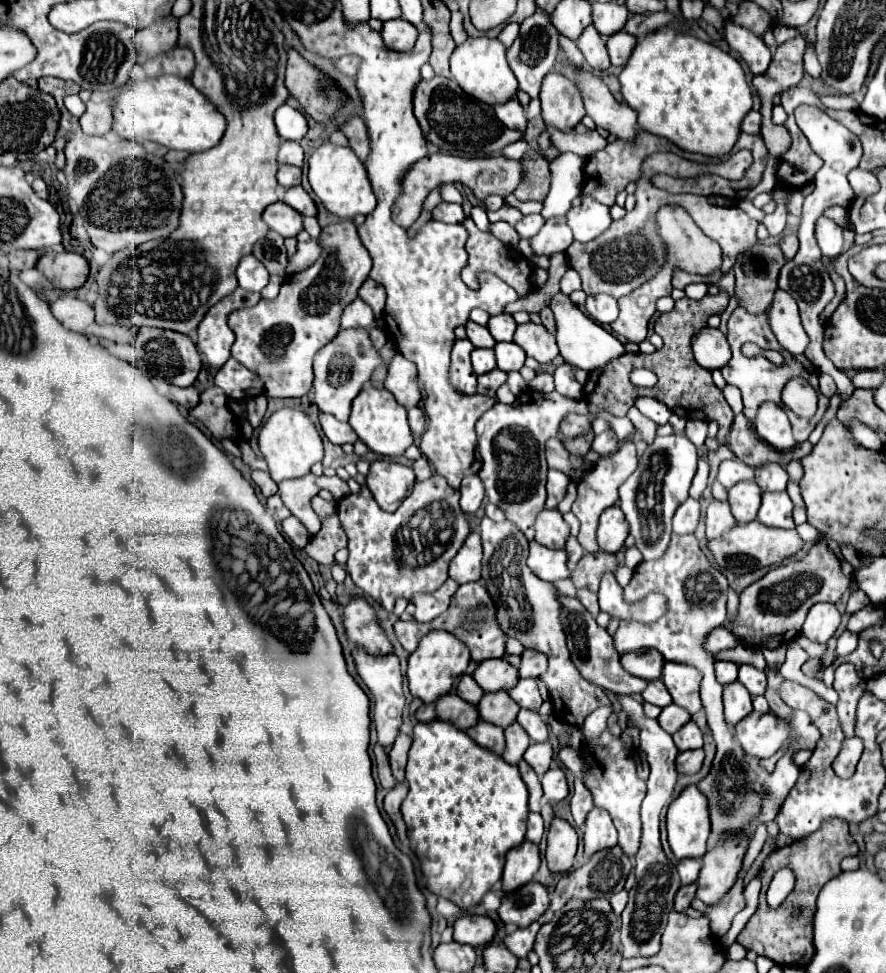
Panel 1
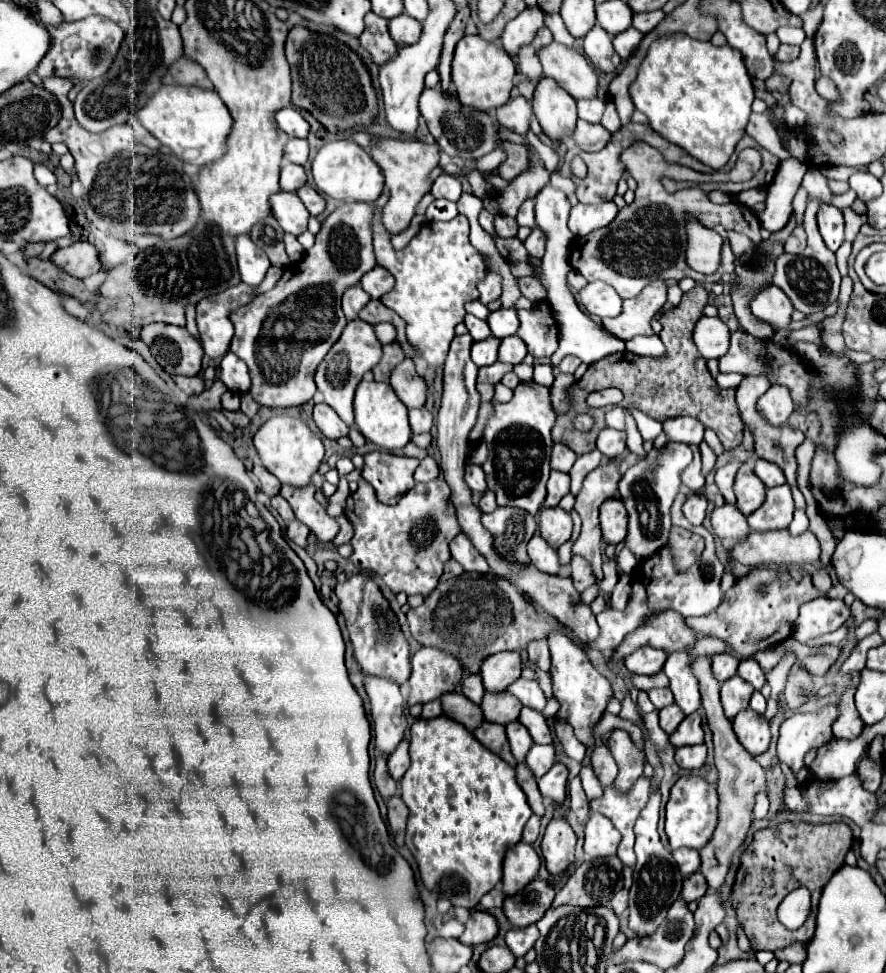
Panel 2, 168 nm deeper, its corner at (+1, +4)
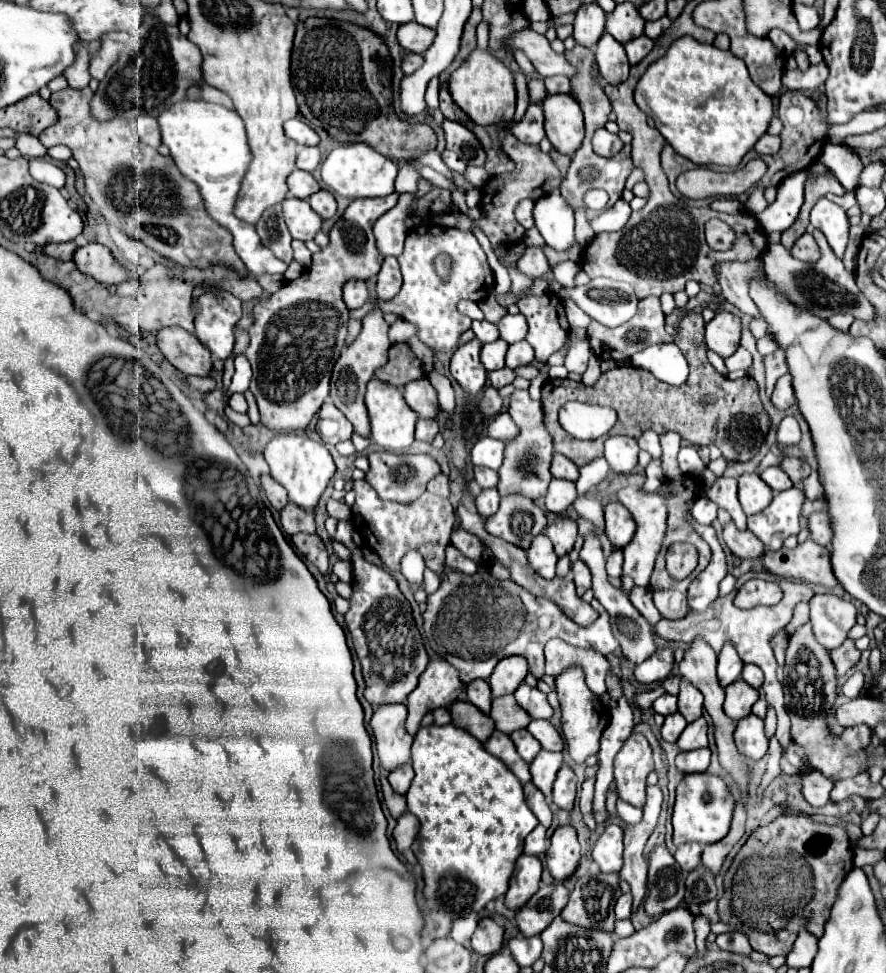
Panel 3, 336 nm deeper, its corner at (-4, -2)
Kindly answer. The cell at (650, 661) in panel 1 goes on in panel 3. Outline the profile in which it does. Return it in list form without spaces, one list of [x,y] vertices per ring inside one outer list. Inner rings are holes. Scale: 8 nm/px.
[[[657,649],[655,655],[635,667],[635,679],[639,683],[661,683],[671,675],[673,663],[675,661],[671,649]]]

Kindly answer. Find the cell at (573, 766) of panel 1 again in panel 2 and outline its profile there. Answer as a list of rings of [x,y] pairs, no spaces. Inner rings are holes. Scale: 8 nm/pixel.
[[[582,767],[580,779],[582,779],[582,785],[584,785],[584,791],[586,791],[588,799],[600,799],[600,797],[602,797],[604,789],[602,789],[602,785],[598,783],[592,767]]]

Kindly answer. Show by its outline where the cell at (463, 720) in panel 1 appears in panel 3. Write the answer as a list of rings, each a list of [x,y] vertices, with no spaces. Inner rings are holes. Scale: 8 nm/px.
[[[455,701],[451,707],[451,717],[453,717],[453,725],[469,731],[473,737],[477,737],[481,743],[485,743],[485,739],[493,733],[495,723],[489,715],[483,715],[477,707],[473,707],[467,701]]]

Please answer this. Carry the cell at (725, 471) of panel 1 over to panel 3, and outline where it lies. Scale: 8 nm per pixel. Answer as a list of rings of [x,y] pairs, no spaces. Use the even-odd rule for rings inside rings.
[[[719,477],[713,483],[713,487],[707,489],[707,497],[711,501],[715,501],[719,507],[723,507],[731,515],[737,529],[745,529],[745,513],[743,513],[743,509],[739,505],[739,499],[737,499],[737,479]]]

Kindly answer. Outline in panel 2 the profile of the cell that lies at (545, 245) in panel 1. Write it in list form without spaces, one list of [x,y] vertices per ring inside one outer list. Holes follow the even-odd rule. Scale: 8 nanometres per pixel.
[[[534,227],[534,231],[530,233],[530,237],[524,241],[524,247],[526,247],[528,255],[536,257],[536,259],[542,259],[544,257],[544,245],[546,245],[544,233],[538,227]]]

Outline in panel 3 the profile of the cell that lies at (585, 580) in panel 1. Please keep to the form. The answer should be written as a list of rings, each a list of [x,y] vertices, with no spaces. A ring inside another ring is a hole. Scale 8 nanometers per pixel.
[[[581,559],[571,565],[571,571],[573,571],[573,581],[577,585],[577,595],[583,595],[587,589],[591,589],[591,571]]]

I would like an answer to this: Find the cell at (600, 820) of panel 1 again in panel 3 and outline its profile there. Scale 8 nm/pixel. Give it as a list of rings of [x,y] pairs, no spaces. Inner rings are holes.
[[[607,823],[591,855],[603,873],[619,871],[623,867],[623,829],[615,823]]]

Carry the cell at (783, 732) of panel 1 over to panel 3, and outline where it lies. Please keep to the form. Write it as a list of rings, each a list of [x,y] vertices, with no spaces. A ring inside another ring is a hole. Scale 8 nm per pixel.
[[[747,715],[737,723],[735,739],[737,739],[737,749],[743,751],[743,755],[749,755],[749,759],[753,761],[765,757],[769,749],[769,739],[765,735],[763,721],[757,719],[755,715]]]

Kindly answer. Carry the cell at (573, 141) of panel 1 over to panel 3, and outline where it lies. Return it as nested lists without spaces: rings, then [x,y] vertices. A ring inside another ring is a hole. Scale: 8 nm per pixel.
[[[597,129],[593,135],[593,151],[601,157],[613,157],[621,151],[623,143],[617,135],[609,133],[607,129]]]

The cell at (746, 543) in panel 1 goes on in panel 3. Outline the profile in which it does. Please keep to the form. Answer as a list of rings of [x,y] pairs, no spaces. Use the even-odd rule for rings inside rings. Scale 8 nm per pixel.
[[[811,539],[799,543],[795,549],[781,547],[779,551],[765,551],[761,555],[761,563],[767,571],[785,579],[799,579],[823,587],[837,585],[829,549]]]

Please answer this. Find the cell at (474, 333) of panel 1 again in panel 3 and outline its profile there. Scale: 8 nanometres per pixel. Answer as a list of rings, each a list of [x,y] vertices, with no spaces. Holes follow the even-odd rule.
[[[473,321],[471,329],[473,329],[473,333],[477,335],[477,339],[481,343],[493,343],[495,339],[499,339],[497,327],[493,323],[489,323],[489,321]]]

